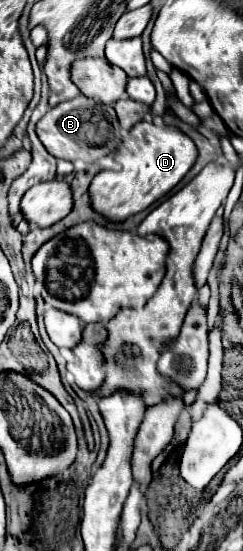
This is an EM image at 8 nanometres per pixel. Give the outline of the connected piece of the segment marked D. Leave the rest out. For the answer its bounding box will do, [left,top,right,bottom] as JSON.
[89,120,199,220]

